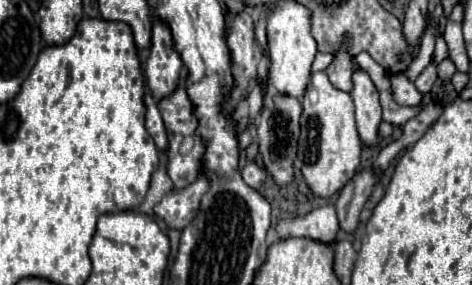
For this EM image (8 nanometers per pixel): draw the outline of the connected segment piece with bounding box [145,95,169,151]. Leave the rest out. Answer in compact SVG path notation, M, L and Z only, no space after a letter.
M145 95L145 105L147 105L147 121L145 121L147 131L155 139L155 145L161 151L167 151L167 147L169 147L169 143L167 143L167 131L165 131L161 113L157 111L157 103L155 103L155 99L151 95Z

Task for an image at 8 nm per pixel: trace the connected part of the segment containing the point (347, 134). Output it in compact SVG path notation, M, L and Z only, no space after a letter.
M325 71L311 73L311 81L303 95L301 115L301 139L297 159L301 173L319 197L329 197L339 191L357 171L361 159L361 139L355 127L355 109L349 93L331 85Z

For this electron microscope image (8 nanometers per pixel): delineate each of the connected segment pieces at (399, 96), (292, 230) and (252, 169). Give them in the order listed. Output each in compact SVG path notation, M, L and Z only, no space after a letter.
M405 73L391 75L389 79L391 79L391 95L393 95L393 99L395 99L399 105L407 105L407 107L419 105L421 93L415 89L413 81L409 81L409 79L405 77Z
M325 205L319 209L313 209L311 213L297 217L297 219L285 219L279 221L277 233L281 239L287 237L309 237L323 243L333 243L339 231L339 221L333 205Z
M249 161L249 163L245 165L245 169L241 171L241 177L243 177L243 181L245 181L251 189L259 191L259 189L263 187L265 179L267 179L267 173L265 173L255 161Z

